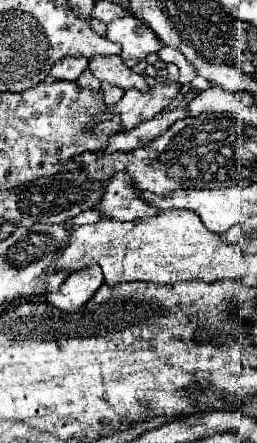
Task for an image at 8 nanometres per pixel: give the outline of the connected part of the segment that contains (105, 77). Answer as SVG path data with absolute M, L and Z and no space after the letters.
M107 56L107 58L93 58L89 60L89 70L93 76L101 82L109 82L113 86L119 86L121 90L139 90L149 92L149 84L145 84L145 78L141 74L135 74L131 68L127 68L119 56Z

